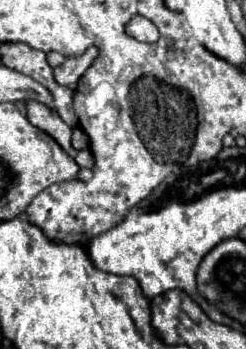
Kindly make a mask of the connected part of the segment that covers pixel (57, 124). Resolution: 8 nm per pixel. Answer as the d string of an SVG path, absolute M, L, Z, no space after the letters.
M28 103L28 121L38 127L40 131L46 131L50 137L54 137L58 141L58 145L70 155L76 157L76 149L72 147L72 129L58 117L56 111L52 111L50 107L42 105L42 103Z

